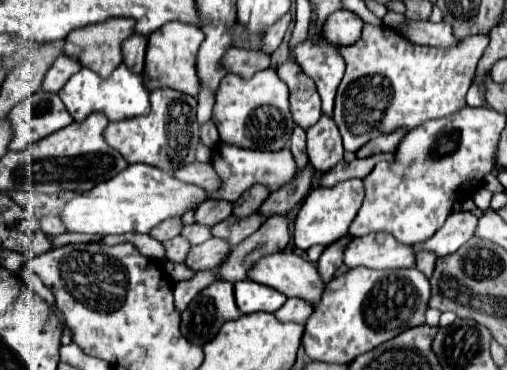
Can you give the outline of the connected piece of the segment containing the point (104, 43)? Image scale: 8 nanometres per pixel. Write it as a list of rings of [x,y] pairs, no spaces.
[[[109,18],[101,24],[89,24],[85,28],[77,28],[65,38],[63,52],[71,58],[77,58],[81,62],[81,66],[91,68],[101,78],[105,78],[123,62],[121,44],[123,44],[123,40],[127,40],[135,32],[133,28],[135,28],[135,22],[131,18]]]

